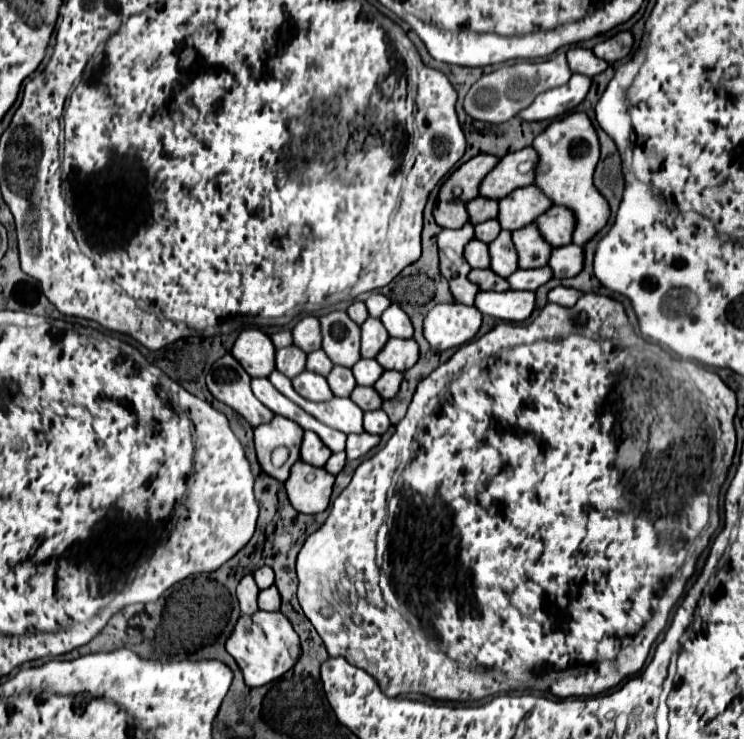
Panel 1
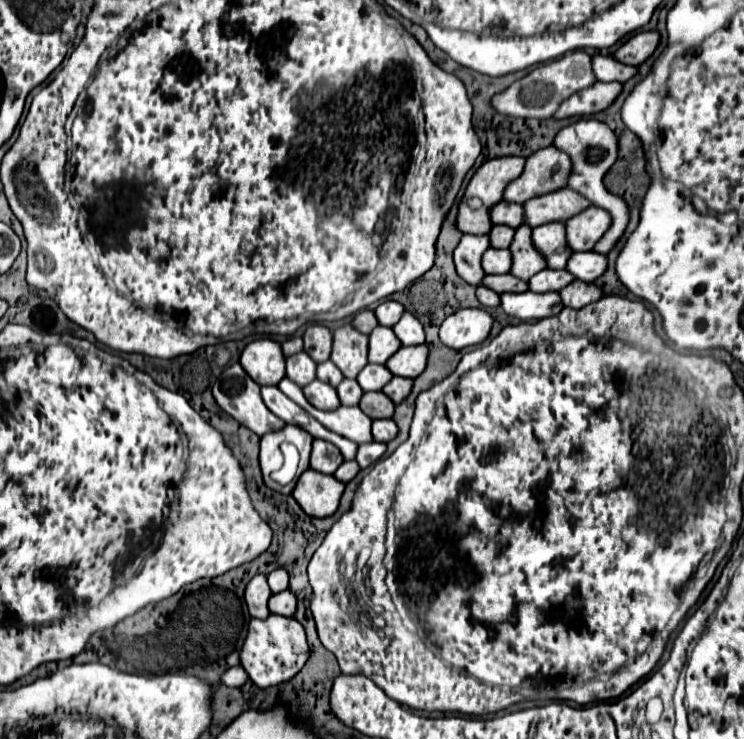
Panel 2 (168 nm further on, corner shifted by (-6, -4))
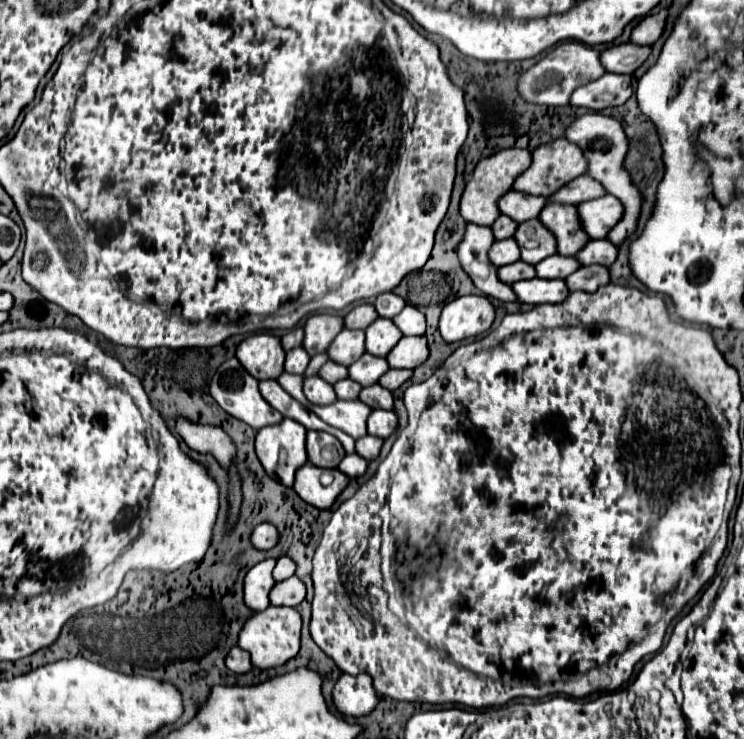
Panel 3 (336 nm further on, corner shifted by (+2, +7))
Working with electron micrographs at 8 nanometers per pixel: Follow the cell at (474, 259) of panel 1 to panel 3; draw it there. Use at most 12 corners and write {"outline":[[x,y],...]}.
{"outline":[[513,238],[493,242],[489,260],[505,266],[519,260],[519,246]]}

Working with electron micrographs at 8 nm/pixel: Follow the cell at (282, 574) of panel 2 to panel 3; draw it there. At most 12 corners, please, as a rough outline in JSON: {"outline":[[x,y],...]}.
{"outline":[[289,556],[277,558],[273,580],[287,580],[295,574]]}

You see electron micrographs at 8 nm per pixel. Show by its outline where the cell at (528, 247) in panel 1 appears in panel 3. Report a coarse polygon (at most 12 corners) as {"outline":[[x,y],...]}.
{"outline":[[547,204],[541,224],[555,236],[557,254],[575,256],[587,242],[577,208]]}

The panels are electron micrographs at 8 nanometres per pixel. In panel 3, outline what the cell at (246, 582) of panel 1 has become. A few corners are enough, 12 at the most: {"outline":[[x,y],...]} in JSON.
{"outline":[[261,560],[245,576],[245,604],[269,606],[275,560]]}

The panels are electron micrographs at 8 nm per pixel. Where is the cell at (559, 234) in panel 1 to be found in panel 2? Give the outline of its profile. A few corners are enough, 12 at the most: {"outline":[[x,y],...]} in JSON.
{"outline":[[601,207],[565,221],[573,251],[591,251],[611,227]]}

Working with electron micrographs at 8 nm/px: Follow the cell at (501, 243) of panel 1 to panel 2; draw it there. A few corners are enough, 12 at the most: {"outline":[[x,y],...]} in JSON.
{"outline":[[531,227],[515,231],[511,273],[529,281],[547,267],[535,249]]}

